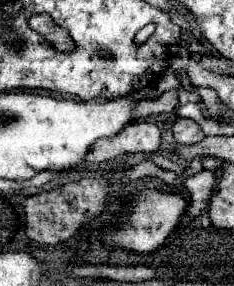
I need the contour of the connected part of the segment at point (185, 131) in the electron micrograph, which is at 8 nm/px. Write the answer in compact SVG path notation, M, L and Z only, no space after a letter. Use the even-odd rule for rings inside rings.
M176 118L172 124L172 134L178 138L178 142L202 142L206 138L202 128L190 118Z

